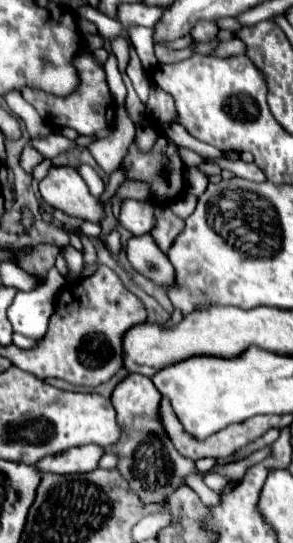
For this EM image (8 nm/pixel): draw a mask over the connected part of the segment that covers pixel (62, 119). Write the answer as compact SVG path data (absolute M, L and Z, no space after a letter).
M92 54L78 56L72 60L72 64L74 64L78 78L80 78L80 84L72 94L60 98L60 96L48 94L48 92L38 90L38 88L22 88L22 96L38 110L38 114L42 116L46 126L54 126L54 124L56 126L68 126L68 128L74 128L78 134L94 134L98 130L108 128L114 122L116 104L110 96L104 68L96 62L96 58Z

